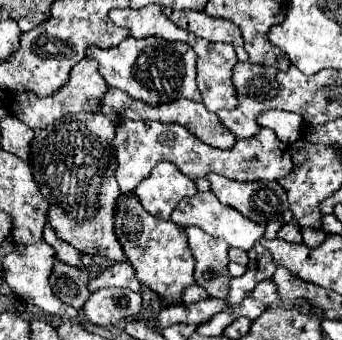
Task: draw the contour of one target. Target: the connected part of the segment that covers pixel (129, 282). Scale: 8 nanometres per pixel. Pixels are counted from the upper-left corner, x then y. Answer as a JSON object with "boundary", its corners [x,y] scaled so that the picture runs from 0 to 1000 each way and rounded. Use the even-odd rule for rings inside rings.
{"boundary":[[[339,774],[298,803],[287,803],[275,821],[257,826],[257,856],[304,850],[304,844],[357,844],[357,850],[386,850],[409,856],[409,832],[398,821],[398,797],[368,774]]]}

